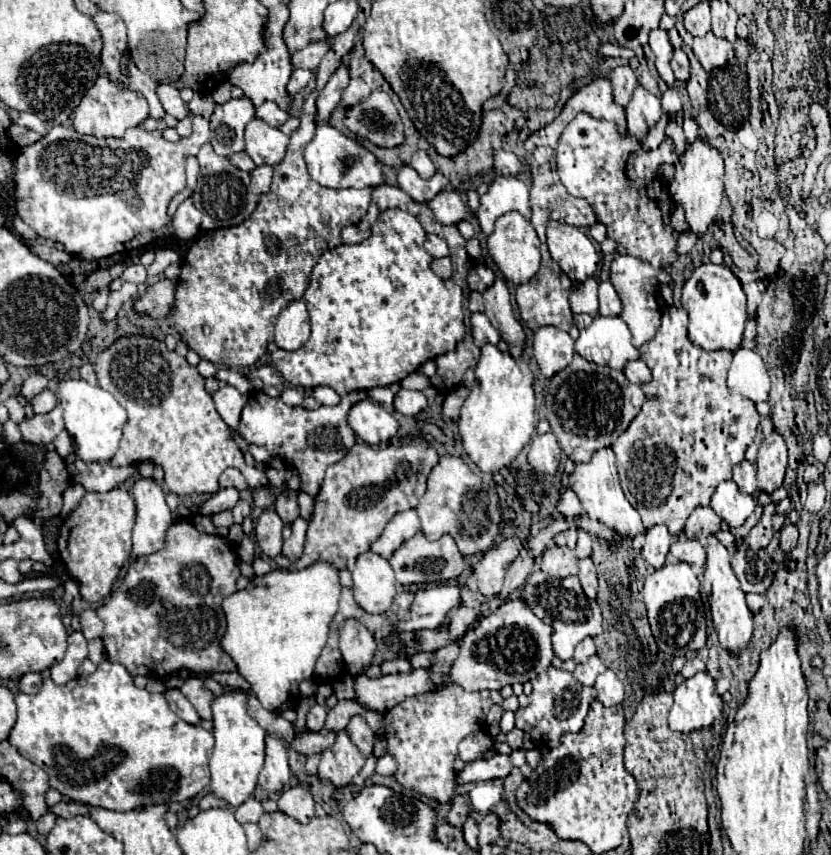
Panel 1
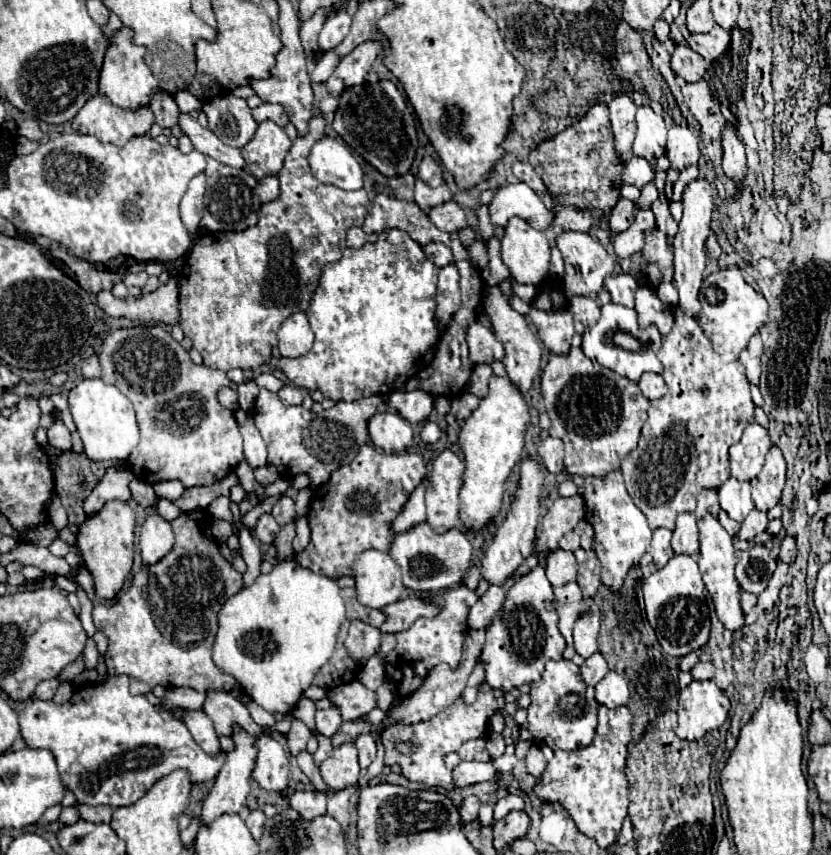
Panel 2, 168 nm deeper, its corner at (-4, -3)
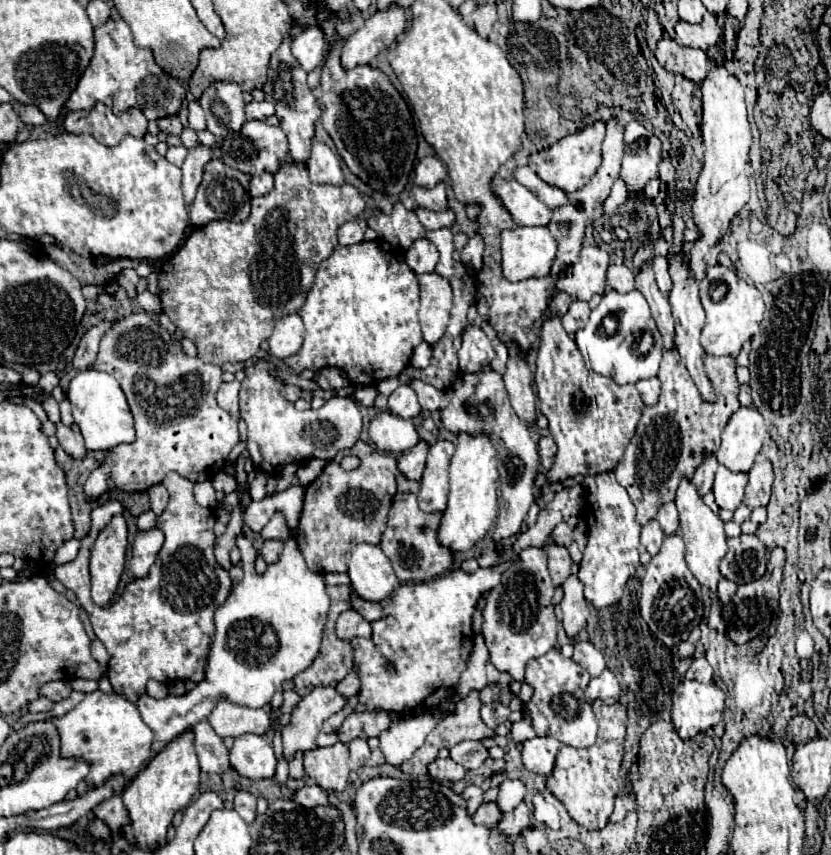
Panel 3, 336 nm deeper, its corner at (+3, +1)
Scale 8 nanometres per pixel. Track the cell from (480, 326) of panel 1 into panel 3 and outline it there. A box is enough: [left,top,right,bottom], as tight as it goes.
[457,326,495,372]

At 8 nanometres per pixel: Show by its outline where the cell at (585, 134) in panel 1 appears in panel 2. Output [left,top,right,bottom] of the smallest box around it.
[642,230,672,282]

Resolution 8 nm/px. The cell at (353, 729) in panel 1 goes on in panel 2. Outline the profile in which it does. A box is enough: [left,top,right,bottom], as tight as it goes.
[354,734,376,768]

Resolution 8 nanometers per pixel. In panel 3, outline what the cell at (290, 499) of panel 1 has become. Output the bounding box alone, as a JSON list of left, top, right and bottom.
[261,540,285,564]

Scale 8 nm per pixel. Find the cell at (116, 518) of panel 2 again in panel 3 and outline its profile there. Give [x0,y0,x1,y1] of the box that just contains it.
[91,514,127,606]

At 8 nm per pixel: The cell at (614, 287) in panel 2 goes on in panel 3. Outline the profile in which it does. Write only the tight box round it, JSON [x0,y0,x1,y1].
[607,264,635,294]

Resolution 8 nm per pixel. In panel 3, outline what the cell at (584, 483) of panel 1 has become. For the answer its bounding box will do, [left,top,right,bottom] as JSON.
[579,472,641,608]

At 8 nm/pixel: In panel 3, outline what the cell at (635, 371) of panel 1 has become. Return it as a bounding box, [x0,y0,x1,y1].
[637,378,661,404]

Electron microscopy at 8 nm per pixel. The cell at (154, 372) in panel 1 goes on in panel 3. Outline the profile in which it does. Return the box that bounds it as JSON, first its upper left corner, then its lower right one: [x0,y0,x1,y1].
[85,312,239,498]

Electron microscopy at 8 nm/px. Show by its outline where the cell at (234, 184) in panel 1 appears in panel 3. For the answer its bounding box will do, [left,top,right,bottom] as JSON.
[189,158,251,226]

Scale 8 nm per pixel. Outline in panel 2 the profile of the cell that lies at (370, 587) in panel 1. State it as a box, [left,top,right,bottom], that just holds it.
[354,550,404,608]

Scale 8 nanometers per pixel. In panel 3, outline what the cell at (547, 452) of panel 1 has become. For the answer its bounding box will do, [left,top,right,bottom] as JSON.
[539,436,557,470]

